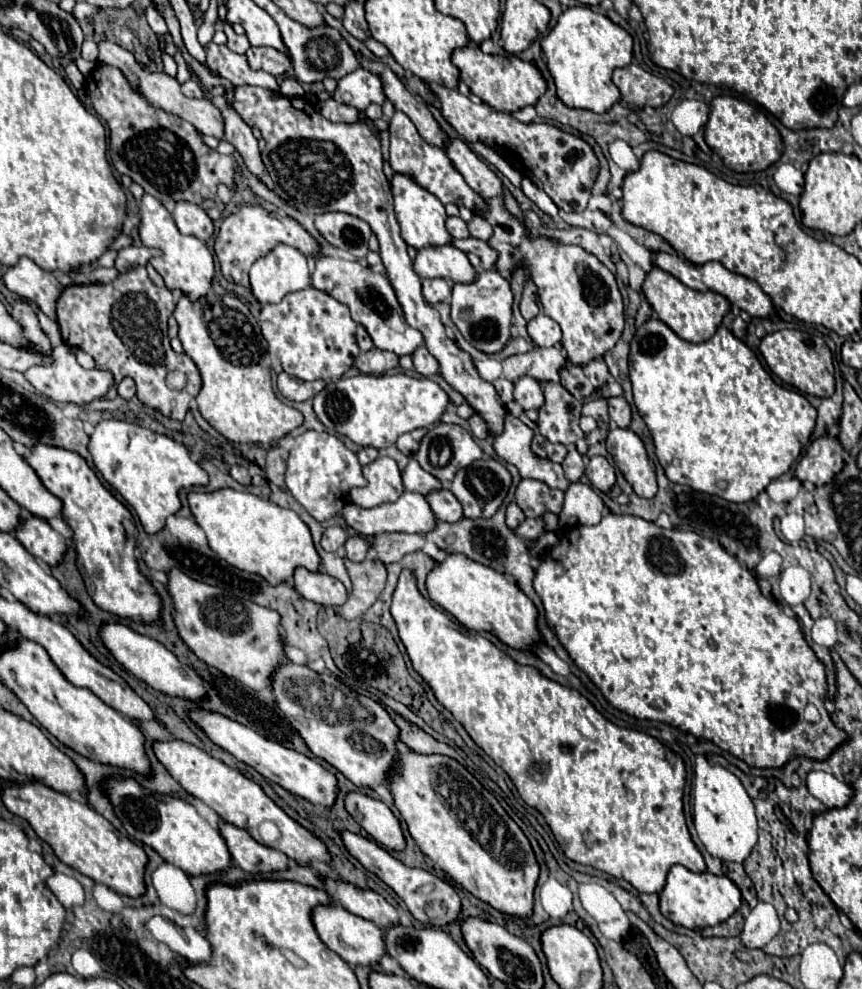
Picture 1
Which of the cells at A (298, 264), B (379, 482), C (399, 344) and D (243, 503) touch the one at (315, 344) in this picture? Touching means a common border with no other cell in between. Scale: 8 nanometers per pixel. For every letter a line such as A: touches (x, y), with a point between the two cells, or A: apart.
A: touches (284, 296)
B: apart
C: touches (336, 300)
D: apart

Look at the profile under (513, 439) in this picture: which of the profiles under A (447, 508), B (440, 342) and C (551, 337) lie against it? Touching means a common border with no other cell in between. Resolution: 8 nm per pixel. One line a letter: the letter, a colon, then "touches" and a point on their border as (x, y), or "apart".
A: apart
B: touches (503, 426)
C: apart

